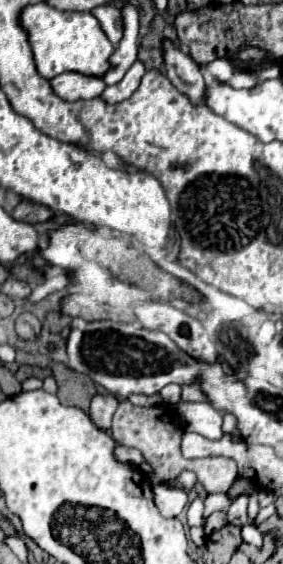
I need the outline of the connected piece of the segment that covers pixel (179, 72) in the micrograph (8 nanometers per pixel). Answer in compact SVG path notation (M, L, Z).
M167 38L161 42L161 52L167 68L167 78L171 80L171 84L179 92L189 96L191 102L203 102L207 84L205 84L201 66L193 62L193 58L187 56L187 52L183 52L179 46L175 46Z

